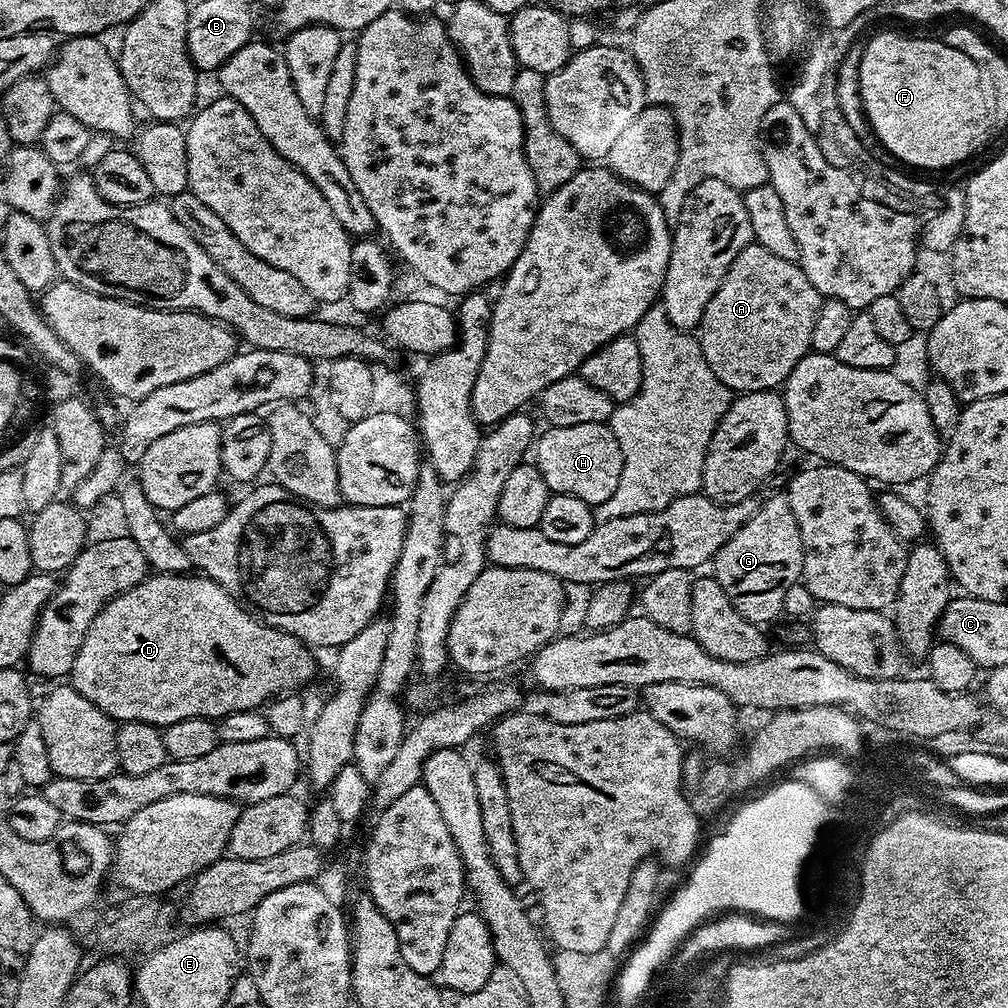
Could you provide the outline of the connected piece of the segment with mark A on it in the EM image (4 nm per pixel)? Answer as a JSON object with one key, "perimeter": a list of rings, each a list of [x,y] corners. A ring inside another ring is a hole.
{"perimeter":[[[758,243],[747,244],[734,258],[722,286],[710,298],[706,314],[698,329],[700,349],[720,383],[726,385],[733,393],[771,392],[779,389],[788,375],[798,366],[802,357],[808,355],[812,347],[812,335],[822,303],[820,292],[806,278],[799,263],[778,258],[770,254]]]}

